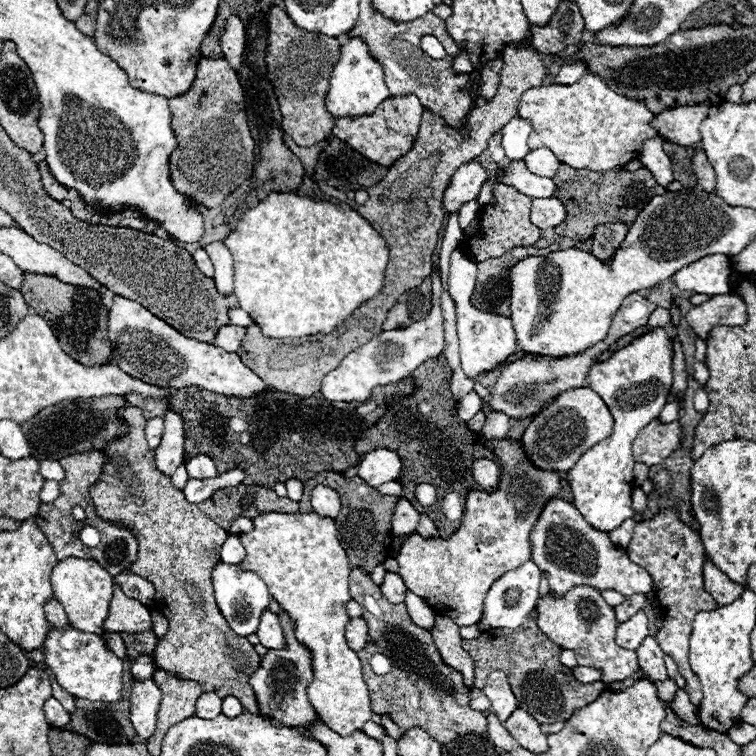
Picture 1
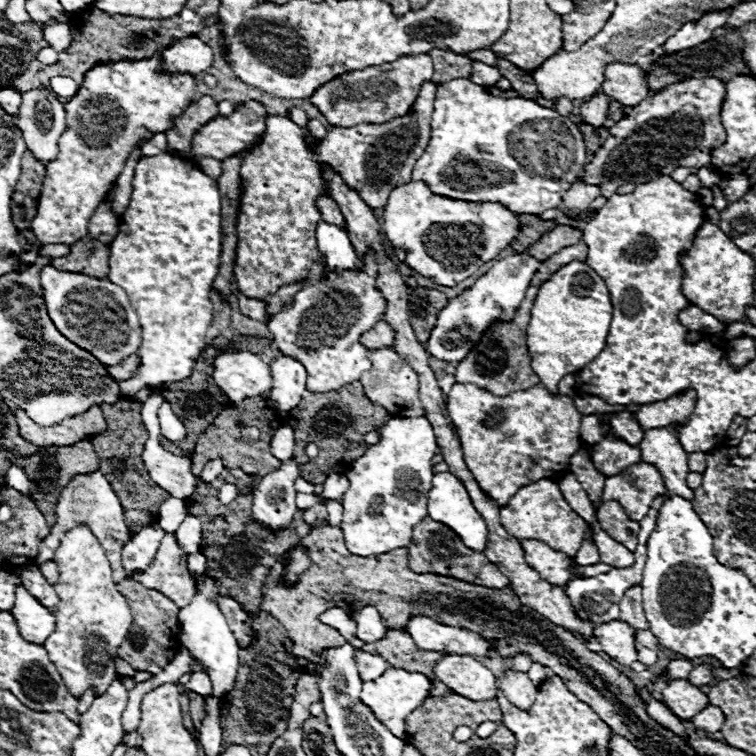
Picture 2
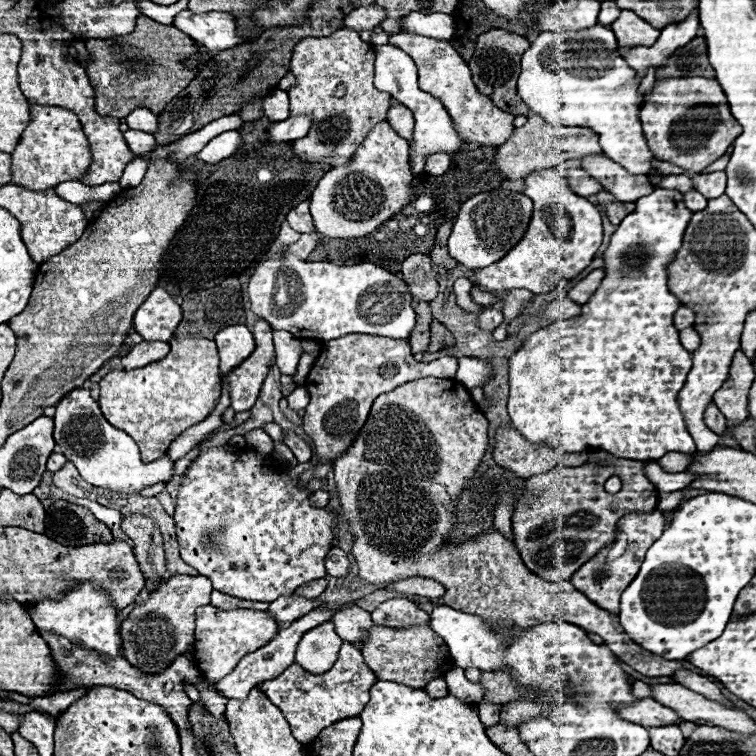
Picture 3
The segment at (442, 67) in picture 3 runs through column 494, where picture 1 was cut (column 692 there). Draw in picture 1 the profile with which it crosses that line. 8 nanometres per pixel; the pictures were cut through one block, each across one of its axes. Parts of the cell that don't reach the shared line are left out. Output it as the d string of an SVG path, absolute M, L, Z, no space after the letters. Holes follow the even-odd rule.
M694 104L694 106L678 106L674 110L662 112L652 120L652 126L660 136L666 136L670 142L678 146L694 146L700 142L700 124L710 112L710 104Z

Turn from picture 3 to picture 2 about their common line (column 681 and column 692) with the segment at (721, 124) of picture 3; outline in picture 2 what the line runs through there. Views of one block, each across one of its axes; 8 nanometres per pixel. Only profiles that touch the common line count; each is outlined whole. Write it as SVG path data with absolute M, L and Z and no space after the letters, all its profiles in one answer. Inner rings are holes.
M688 78L686 82L676 82L674 86L666 86L666 90L660 90L654 96L648 96L638 106L624 108L626 116L616 122L610 130L610 138L602 144L602 148L592 156L592 162L584 166L582 180L586 184L594 184L600 188L600 194L604 198L610 198L616 188L620 188L626 182L632 184L644 184L650 182L650 178L656 178L660 174L672 174L678 166L688 168L702 168L710 166L710 150L716 146L722 146L726 140L724 126L720 124L720 104L724 96L724 82L718 78Z

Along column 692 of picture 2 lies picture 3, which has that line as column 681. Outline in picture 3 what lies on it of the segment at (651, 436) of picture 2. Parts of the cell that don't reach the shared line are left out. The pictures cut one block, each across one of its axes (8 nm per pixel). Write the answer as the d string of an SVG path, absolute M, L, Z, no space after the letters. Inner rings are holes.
M670 492L670 494L660 494L660 502L658 502L658 508L664 512L664 510L672 510L672 508L676 508L678 504L680 504L680 500L682 500L682 496L680 494L684 494L684 492Z

